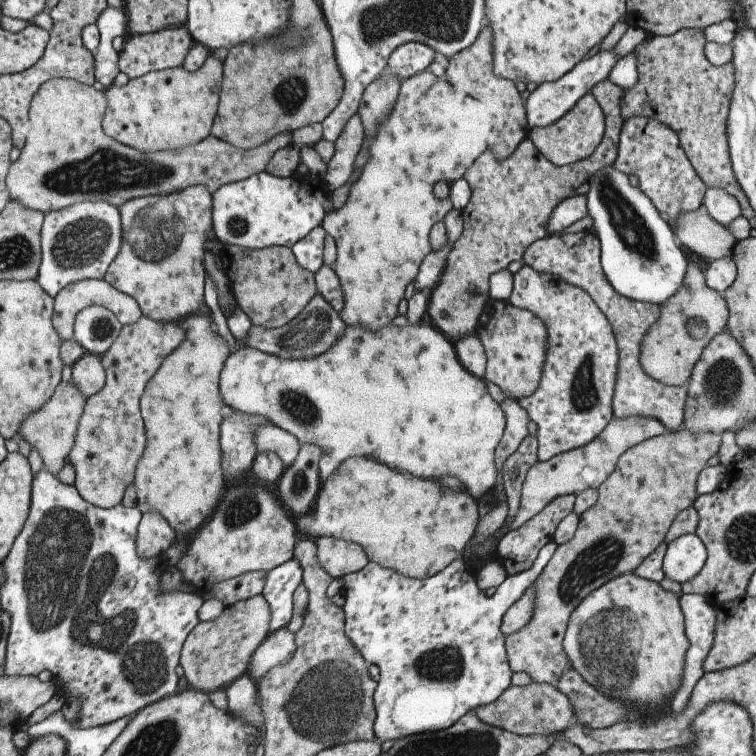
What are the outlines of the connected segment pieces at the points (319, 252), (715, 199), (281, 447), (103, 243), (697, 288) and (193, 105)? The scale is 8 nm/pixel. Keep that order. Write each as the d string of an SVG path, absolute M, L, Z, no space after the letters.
M320 225L307 232L306 236L291 246L295 259L302 268L314 274L322 268L326 235L324 225Z
M720 188L706 189L702 207L718 224L725 227L741 215L741 206L738 200Z
M264 423L255 430L255 445L258 453L272 451L289 467L300 452L299 440L289 432L278 428L274 423Z
M84 201L44 212L41 226L41 263L35 278L54 298L59 291L86 279L103 279L122 244L119 208L106 201Z
M689 260L682 286L659 306L658 320L640 343L639 363L651 379L673 387L686 386L694 365L710 341L728 329L729 310L721 293L705 283L704 270Z
M210 54L196 72L188 72L183 66L179 66L146 73L144 76L130 79L120 88L112 85L104 90L107 107L101 122L103 131L114 140L144 152L178 150L192 146L211 133L219 105L223 76L223 62Z

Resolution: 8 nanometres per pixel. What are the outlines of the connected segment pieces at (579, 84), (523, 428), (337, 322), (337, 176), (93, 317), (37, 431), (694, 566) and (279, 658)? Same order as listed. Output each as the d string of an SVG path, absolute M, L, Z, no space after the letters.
M613 48L609 51L598 52L591 58L580 61L570 72L561 76L558 80L538 85L536 90L530 93L525 103L530 128L548 126L568 114L584 95L590 94L596 83L607 78L618 60L620 58Z
M517 399L504 400L501 407L505 412L507 423L502 438L495 448L494 462L499 473L506 460L518 450L524 438L529 435L530 422L526 409L522 408Z
M316 293L302 312L288 324L277 329L267 329L252 325L245 338L245 346L258 349L262 353L276 355L285 359L305 359L322 354L344 332L345 322L340 318L332 305L320 294Z
M358 112L354 113L340 136L335 140L335 153L327 162L327 172L324 184L334 191L348 182L355 170L354 161L360 152L365 139L365 128Z
M87 306L75 314L73 339L82 345L86 354L101 356L118 338L122 327L107 308Z
M60 381L52 398L41 409L29 414L22 421L18 435L25 438L28 448L34 447L40 453L44 468L56 477L68 462L69 452L77 433L79 418L82 416L86 401L87 398L75 387L74 383Z
M694 532L679 536L667 544L663 558L666 577L682 584L690 580L704 566L707 548Z
M284 627L268 634L262 641L249 662L248 674L255 682L277 664L284 664L291 659L296 648L295 634L287 632Z

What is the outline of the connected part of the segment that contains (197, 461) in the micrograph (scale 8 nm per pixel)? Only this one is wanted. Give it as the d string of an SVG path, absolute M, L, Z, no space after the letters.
M211 312L208 315L192 315L187 317L181 321L181 324L186 330L185 339L163 360L162 366L156 371L153 378L149 380L142 396L139 398L139 407L141 408L141 415L146 429L146 446L144 447L142 456L138 459L133 485L135 486L135 494L137 496L136 504L142 515L147 512L157 512L166 519L166 522L175 530L176 534L191 536L204 523L208 522L226 491L227 479L225 474L222 473L222 465L220 464L222 456L219 434L220 425L223 421L220 408L222 408L224 402L219 389L219 376L226 357L231 353L227 342L217 333Z

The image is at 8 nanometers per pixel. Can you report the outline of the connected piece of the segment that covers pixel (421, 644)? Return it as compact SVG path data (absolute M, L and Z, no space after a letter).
M554 540L549 542L527 571L506 577L490 593L477 585L474 574L468 570L469 562L462 558L453 560L438 574L422 580L411 579L372 561L366 563L361 571L343 577L343 631L358 649L364 662L368 666L376 665L380 670L373 694L377 714L373 731L378 739L398 740L450 728L466 713L494 702L512 685L513 672L507 659L501 620L510 605L536 582L557 548Z

